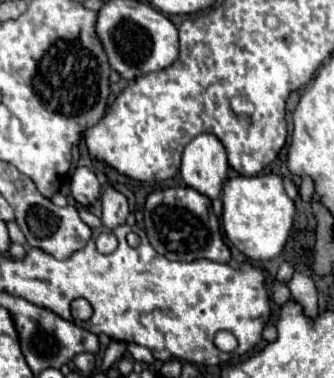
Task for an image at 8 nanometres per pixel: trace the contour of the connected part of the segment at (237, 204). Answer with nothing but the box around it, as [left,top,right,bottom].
[223,174,295,260]

